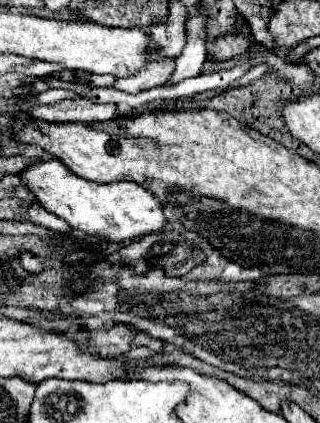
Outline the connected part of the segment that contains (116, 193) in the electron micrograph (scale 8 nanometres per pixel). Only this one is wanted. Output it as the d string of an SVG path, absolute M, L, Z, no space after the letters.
M57 158L37 162L21 174L25 186L33 190L37 202L51 214L63 218L75 232L103 238L109 244L121 244L127 240L139 240L149 232L159 232L165 224L161 204L142 186L129 181L100 184L77 178Z

